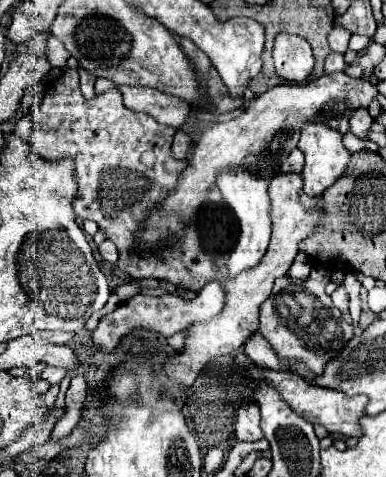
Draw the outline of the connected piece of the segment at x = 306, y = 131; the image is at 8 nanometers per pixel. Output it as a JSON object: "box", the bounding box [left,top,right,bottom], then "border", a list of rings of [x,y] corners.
{"box":[299,124,351,196],"border":[[[305,124],[301,130],[301,140],[299,140],[299,150],[305,154],[305,168],[301,172],[303,176],[303,190],[309,196],[321,196],[329,186],[333,186],[341,174],[347,170],[351,154],[345,150],[341,142],[343,134],[337,134],[337,130],[325,126],[325,124]]]}

